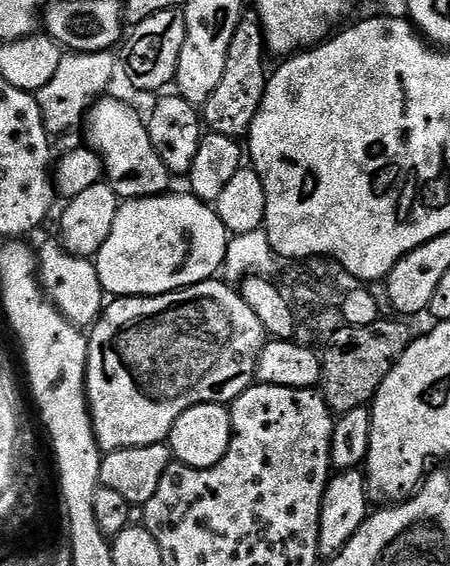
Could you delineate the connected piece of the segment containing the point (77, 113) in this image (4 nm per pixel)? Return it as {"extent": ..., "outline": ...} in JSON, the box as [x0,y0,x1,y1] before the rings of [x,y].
{"extent":[36,52,119,135],"outline":[[[66,52],[59,63],[59,71],[55,71],[51,83],[37,92],[36,99],[41,108],[45,129],[50,135],[68,133],[82,124],[87,110],[94,101],[106,92],[113,72],[118,72],[119,61],[113,58],[112,52],[104,53],[70,53]]]}

